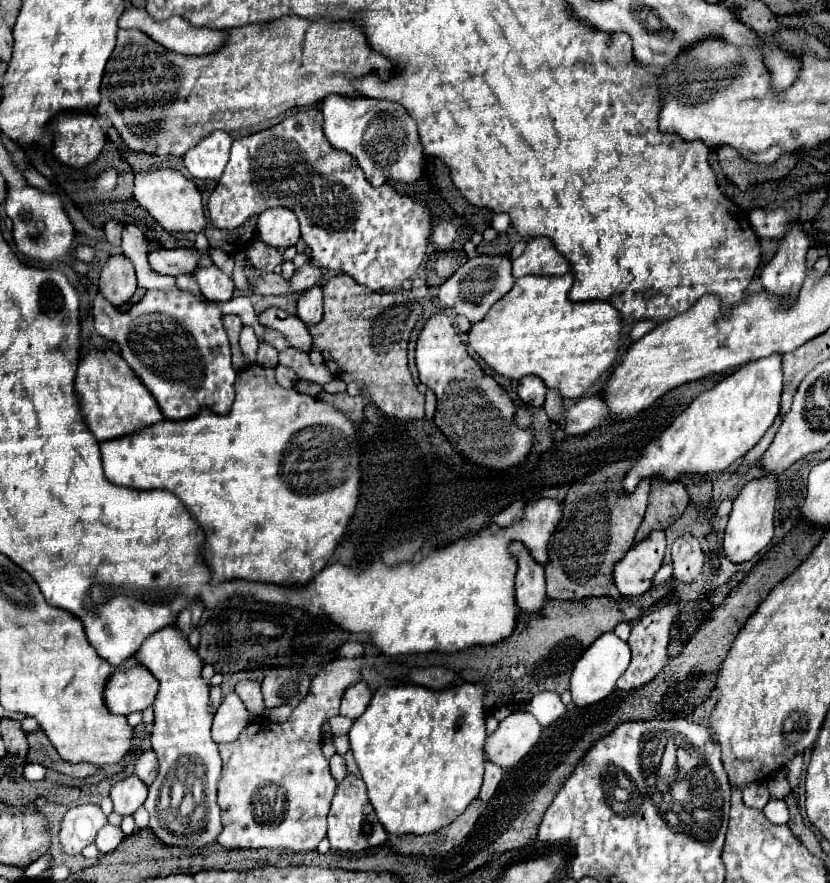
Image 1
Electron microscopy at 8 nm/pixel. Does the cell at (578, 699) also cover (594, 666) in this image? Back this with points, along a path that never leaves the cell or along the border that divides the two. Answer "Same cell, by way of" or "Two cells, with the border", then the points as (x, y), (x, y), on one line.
Same cell, by way of (593, 684)

